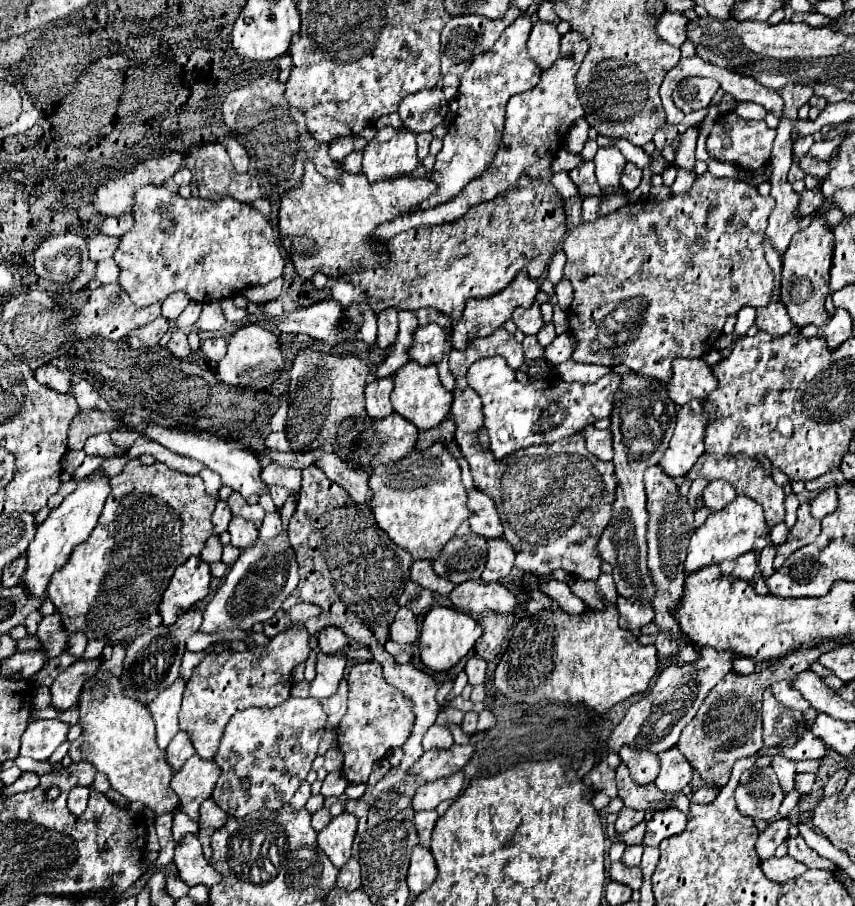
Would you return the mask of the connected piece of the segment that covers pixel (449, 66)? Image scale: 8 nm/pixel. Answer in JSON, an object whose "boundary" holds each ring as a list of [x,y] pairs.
{"boundary":[[[512,6],[512,10],[508,10],[508,14],[504,14],[504,18],[498,18],[496,22],[492,22],[490,18],[484,18],[484,16],[452,16],[446,26],[442,28],[442,66],[440,66],[440,74],[446,76],[446,74],[456,74],[456,76],[462,76],[468,66],[472,64],[472,58],[476,54],[484,54],[488,52],[496,38],[500,38],[500,34],[520,16],[520,14],[530,14],[530,10],[516,10],[516,6]]]}

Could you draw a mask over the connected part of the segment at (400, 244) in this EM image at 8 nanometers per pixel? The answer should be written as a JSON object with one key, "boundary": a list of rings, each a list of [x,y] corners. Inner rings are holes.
{"boundary":[[[520,182],[516,190],[492,202],[472,206],[462,218],[438,226],[420,226],[388,242],[392,264],[388,270],[360,272],[360,286],[368,292],[374,312],[396,306],[418,310],[432,306],[452,320],[462,316],[468,298],[486,298],[506,288],[534,258],[550,260],[566,232],[562,198],[550,182]]]}

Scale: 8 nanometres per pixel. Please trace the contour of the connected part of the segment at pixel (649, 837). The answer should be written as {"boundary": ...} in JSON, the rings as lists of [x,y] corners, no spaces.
{"boundary":[[[676,808],[658,810],[652,814],[652,820],[648,822],[644,844],[658,846],[664,838],[680,834],[686,828],[686,824],[688,824],[688,818],[684,814],[680,814],[680,810],[676,810]]]}

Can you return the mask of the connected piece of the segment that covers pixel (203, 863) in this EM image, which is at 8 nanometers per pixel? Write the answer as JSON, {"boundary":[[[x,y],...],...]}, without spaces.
{"boundary":[[[186,834],[180,842],[176,842],[174,864],[178,876],[188,886],[204,884],[210,888],[216,882],[220,882],[220,874],[208,864],[208,860],[204,860],[202,846],[194,834]]]}

